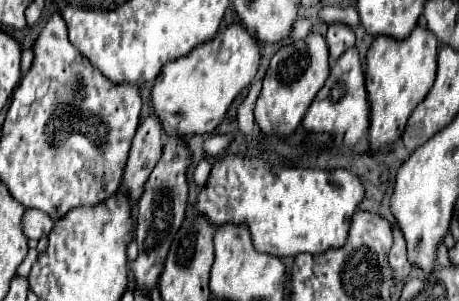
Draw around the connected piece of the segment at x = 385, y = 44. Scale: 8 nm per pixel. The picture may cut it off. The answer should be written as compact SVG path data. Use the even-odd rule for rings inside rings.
M416 25L416 29L402 41L394 37L376 37L366 55L366 91L370 99L370 149L380 151L396 141L414 107L428 95L436 77L438 39L430 29Z

